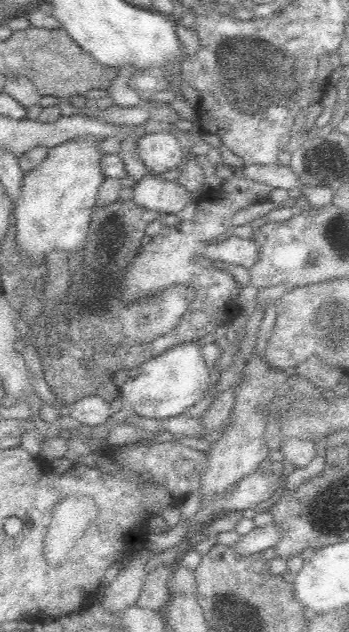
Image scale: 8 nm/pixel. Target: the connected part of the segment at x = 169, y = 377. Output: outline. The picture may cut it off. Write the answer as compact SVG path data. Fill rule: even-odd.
M183 342L181 346L173 346L165 354L159 354L141 364L135 378L127 379L121 386L119 398L124 411L136 413L137 421L147 418L173 418L206 397L209 370L202 357L202 346L199 342Z

